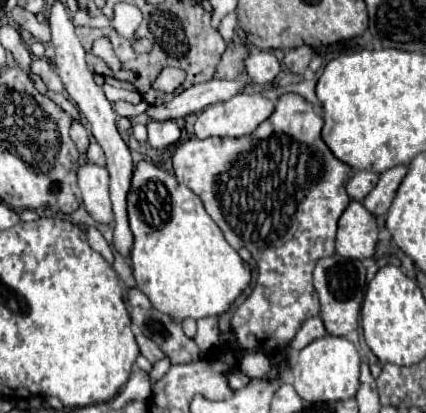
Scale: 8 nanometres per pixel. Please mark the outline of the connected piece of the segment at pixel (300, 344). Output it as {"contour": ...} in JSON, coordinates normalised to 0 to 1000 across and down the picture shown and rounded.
{"contour":[[[723,770],[709,785],[709,794],[700,799],[700,809],[690,814],[690,823],[681,828],[681,838],[690,847],[709,847],[714,838],[723,838],[728,828],[737,828],[737,823],[746,823],[756,814],[765,814],[765,794],[761,794],[756,770]]]}

